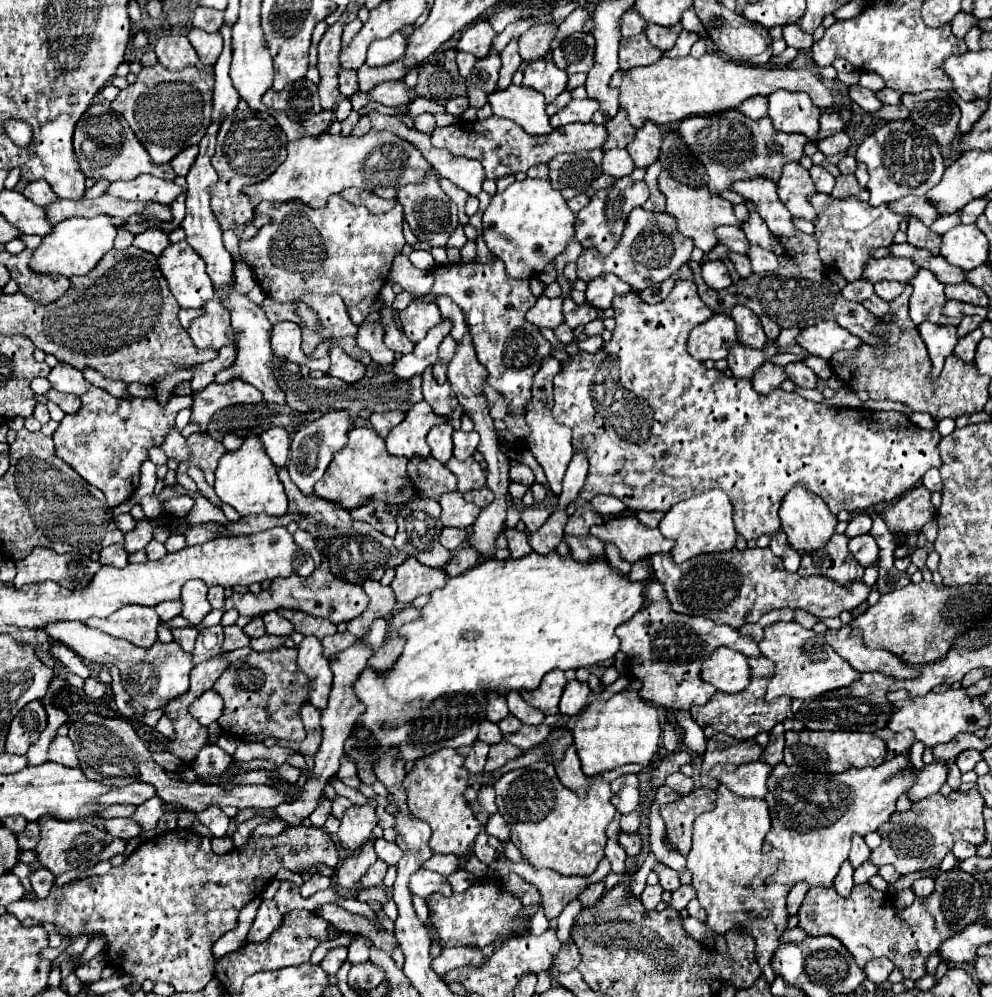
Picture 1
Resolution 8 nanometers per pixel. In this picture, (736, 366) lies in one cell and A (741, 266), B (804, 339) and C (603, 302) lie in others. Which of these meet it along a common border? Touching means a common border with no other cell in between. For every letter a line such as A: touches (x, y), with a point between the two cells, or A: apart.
A: apart
B: apart
C: apart

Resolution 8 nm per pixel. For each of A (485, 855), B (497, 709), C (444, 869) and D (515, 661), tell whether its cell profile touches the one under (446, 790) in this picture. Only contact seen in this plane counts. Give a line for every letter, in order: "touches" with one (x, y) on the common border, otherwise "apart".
A: touches (474, 840)
B: apart
C: touches (453, 854)
D: touches (435, 751)

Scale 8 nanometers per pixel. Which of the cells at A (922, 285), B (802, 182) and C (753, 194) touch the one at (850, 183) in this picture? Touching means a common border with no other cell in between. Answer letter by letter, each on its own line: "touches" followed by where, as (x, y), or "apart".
A: apart
B: apart
C: apart

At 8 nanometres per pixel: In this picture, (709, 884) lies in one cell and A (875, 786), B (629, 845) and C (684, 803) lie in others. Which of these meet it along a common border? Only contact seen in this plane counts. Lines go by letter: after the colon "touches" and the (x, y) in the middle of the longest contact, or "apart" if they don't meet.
A: touches (770, 818)
B: apart
C: touches (697, 817)

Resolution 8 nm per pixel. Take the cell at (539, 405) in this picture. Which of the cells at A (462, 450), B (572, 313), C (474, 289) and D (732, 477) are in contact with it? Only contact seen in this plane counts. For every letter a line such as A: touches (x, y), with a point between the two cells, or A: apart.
A: apart
B: apart
C: touches (532, 383)
D: touches (554, 416)

